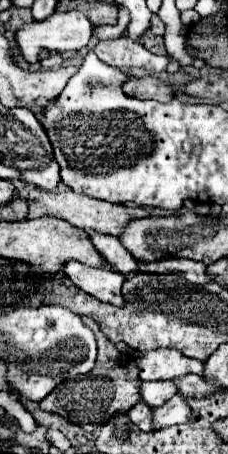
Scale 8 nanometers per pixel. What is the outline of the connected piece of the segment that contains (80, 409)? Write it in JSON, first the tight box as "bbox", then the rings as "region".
{"bbox":[40,331,142,433],"region":[[[98,331],[96,341],[98,341],[98,361],[96,361],[96,367],[88,375],[66,379],[46,399],[40,401],[40,407],[44,411],[58,413],[58,415],[66,417],[68,421],[80,425],[88,433],[98,431],[114,413],[118,413],[118,411],[126,413],[136,403],[142,401],[140,385],[138,385],[140,377],[138,377],[138,367],[136,367],[134,357],[122,355],[116,349],[116,345],[112,341],[108,341],[108,337],[102,335],[102,331]]]}

